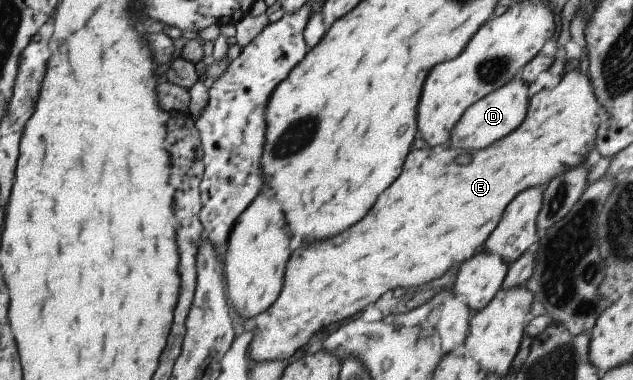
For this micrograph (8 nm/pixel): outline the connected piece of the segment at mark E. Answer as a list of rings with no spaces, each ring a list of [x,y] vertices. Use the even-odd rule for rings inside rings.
[[[575,69],[564,72],[553,89],[542,89],[532,95],[528,105],[529,113],[515,131],[489,147],[469,151],[467,163],[451,161],[449,151],[439,155],[429,155],[429,147],[409,151],[399,177],[375,199],[365,217],[329,239],[297,247],[287,261],[285,281],[275,301],[256,316],[241,321],[243,331],[252,335],[246,345],[250,359],[261,364],[297,356],[295,349],[312,343],[317,336],[313,333],[323,325],[327,327],[335,323],[334,327],[343,319],[359,313],[367,303],[379,299],[385,291],[427,283],[451,265],[469,259],[495,229],[507,201],[511,201],[519,189],[547,183],[557,173],[585,162],[594,145],[598,123],[608,117],[605,108],[594,98],[588,76]]]

